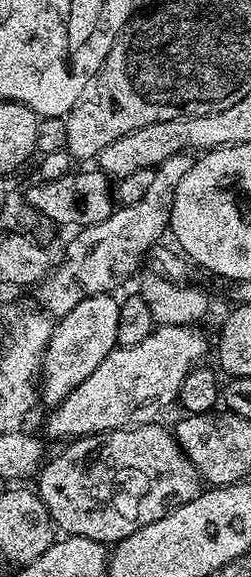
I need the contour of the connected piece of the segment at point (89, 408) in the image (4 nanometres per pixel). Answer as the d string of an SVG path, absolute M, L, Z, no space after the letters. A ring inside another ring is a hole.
M159 324L152 334L141 340L141 344L119 346L111 350L109 356L105 356L105 360L101 360L101 364L93 368L93 373L85 380L81 380L81 384L77 384L77 388L73 388L73 392L69 392L69 396L65 396L65 400L52 409L55 411L47 418L48 436L74 440L88 434L104 435L108 430L126 430L128 426L146 426L154 423L158 419L155 417L170 402L174 403L178 399L179 389L189 371L194 370L206 359L203 357L207 354L207 338L201 331L195 329L199 328L194 325Z

